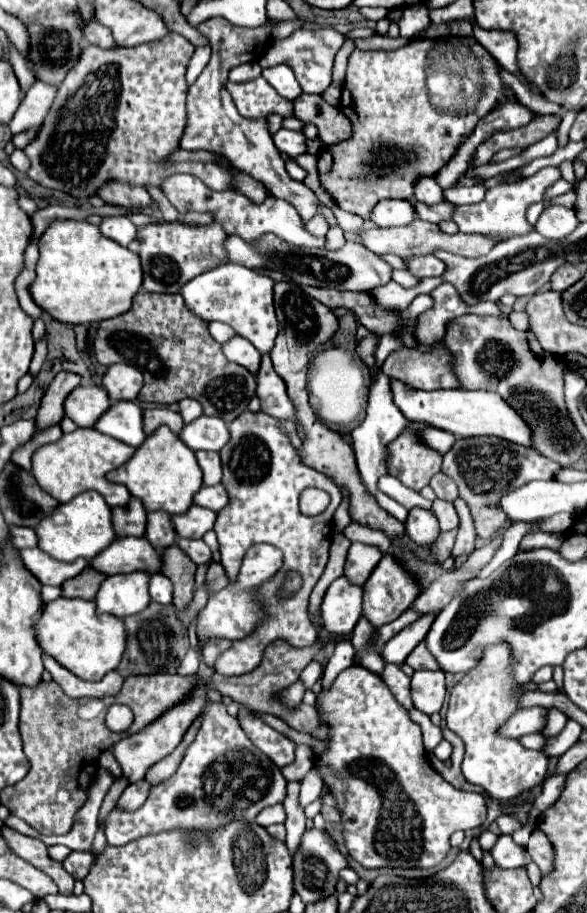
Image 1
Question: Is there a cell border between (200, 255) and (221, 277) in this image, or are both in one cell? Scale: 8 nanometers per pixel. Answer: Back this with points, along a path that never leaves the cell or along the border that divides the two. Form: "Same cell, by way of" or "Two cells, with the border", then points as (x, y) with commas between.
Two cells, with the border (180, 293), (181, 288), (185, 287), (189, 280), (193, 280), (193, 278), (209, 272), (209, 270), (221, 267), (223, 264), (230, 263)

